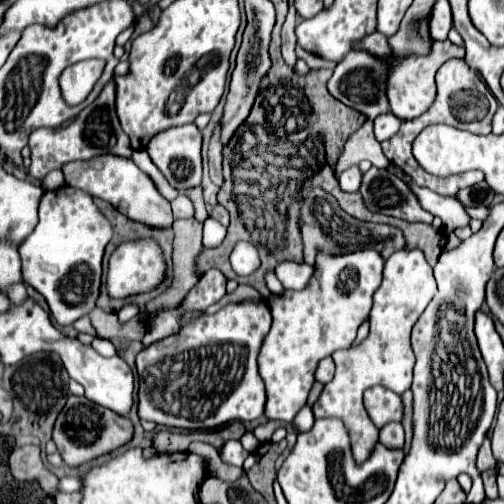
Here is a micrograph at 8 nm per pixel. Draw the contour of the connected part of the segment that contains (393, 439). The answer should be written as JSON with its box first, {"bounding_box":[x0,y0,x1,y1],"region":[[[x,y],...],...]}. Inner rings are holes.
{"bounding_box":[379,422,405,448],"region":[[[391,422],[391,424],[385,424],[381,430],[379,430],[379,440],[389,446],[389,448],[403,448],[405,444],[405,434],[403,434],[403,426],[399,422]]]}

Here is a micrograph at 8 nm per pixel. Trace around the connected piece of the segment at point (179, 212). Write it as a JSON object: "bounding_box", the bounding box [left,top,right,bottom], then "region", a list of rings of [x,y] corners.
{"bounding_box":[171,196,193,218],"region":[[[177,196],[177,198],[171,202],[171,208],[173,208],[173,216],[175,216],[175,218],[191,218],[191,216],[193,216],[193,204],[191,204],[189,198]]]}

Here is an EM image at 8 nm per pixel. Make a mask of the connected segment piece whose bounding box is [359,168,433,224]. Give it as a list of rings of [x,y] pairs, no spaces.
[[[367,170],[363,174],[359,194],[363,196],[363,202],[371,212],[395,216],[407,222],[431,224],[433,220],[429,212],[421,210],[419,200],[409,190],[409,186],[389,170]]]

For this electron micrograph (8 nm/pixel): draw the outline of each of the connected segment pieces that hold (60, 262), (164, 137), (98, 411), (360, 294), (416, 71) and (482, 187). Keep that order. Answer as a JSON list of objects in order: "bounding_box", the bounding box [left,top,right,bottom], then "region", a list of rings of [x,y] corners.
[{"bounding_box":[19,186,111,326],"region":[[[61,186],[41,196],[39,224],[19,246],[21,272],[23,282],[47,300],[57,324],[69,326],[95,308],[101,286],[101,260],[111,236],[111,224],[99,212],[91,194]]]},{"bounding_box":[147,124,201,190],"region":[[[195,124],[175,126],[159,132],[147,144],[147,152],[153,164],[163,172],[163,176],[173,188],[183,190],[183,188],[193,188],[201,184],[201,132]]]},{"bounding_box":[53,396,133,466],"region":[[[67,396],[63,412],[59,412],[53,426],[53,442],[65,464],[79,466],[81,462],[89,462],[101,454],[107,454],[123,444],[127,444],[133,436],[133,424],[127,416],[119,416],[99,404],[89,402],[85,396]]]},{"bounding_box":[257,250,383,422],"region":[[[359,250],[359,252],[349,252],[349,254],[327,254],[319,252],[315,258],[315,272],[311,276],[311,284],[307,288],[295,292],[295,290],[285,290],[279,296],[269,296],[269,308],[273,314],[273,326],[269,334],[263,338],[259,356],[257,356],[257,366],[259,366],[259,376],[265,382],[265,418],[275,422],[291,422],[295,414],[305,406],[307,394],[315,382],[315,368],[321,358],[331,356],[335,350],[349,348],[351,342],[357,336],[357,330],[369,316],[371,306],[373,306],[373,292],[381,284],[381,272],[383,272],[383,258],[375,250]]]},{"bounding_box":[387,40,465,120],"region":[[[431,40],[431,52],[427,56],[405,56],[405,58],[395,60],[391,64],[389,78],[387,78],[387,100],[389,100],[391,112],[399,116],[401,120],[411,120],[411,118],[421,116],[433,104],[435,94],[437,94],[435,72],[449,58],[465,58],[465,48],[449,40],[443,40],[443,42]]]},{"bounding_box":[457,182,495,206],"region":[[[479,182],[471,188],[465,188],[457,194],[457,200],[463,202],[465,206],[489,206],[493,202],[495,192],[491,192],[491,188],[487,188],[487,182]]]}]

